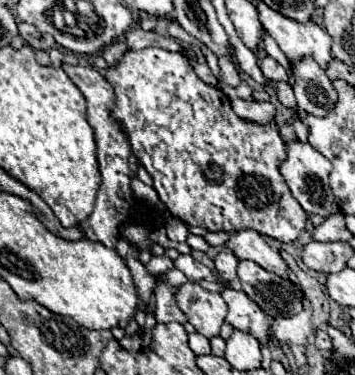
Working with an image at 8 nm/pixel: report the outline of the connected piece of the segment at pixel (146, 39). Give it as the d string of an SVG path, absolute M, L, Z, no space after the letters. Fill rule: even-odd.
M131 27L127 31L127 47L129 49L145 49L145 47L161 47L167 51L177 51L183 53L183 45L175 39L167 39L155 31L143 31L141 27Z

